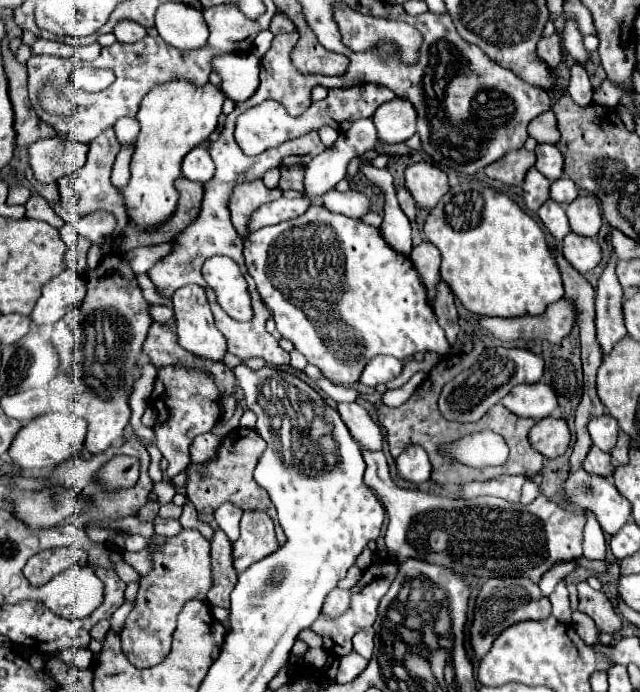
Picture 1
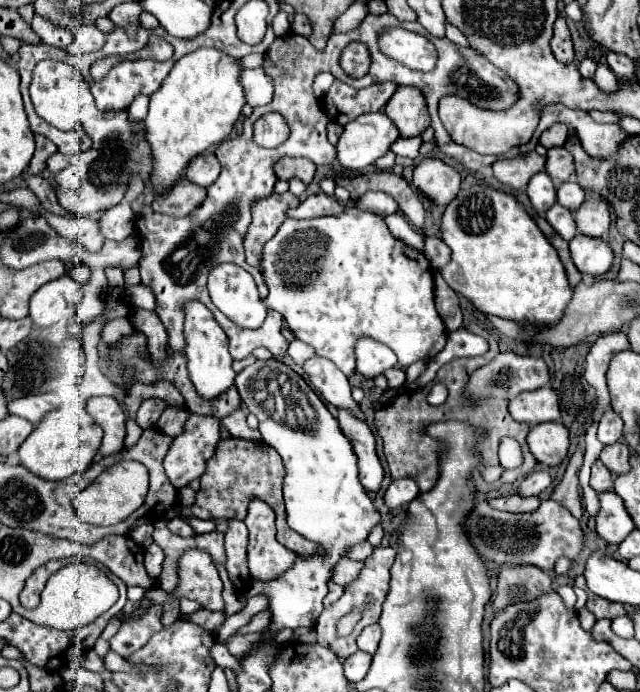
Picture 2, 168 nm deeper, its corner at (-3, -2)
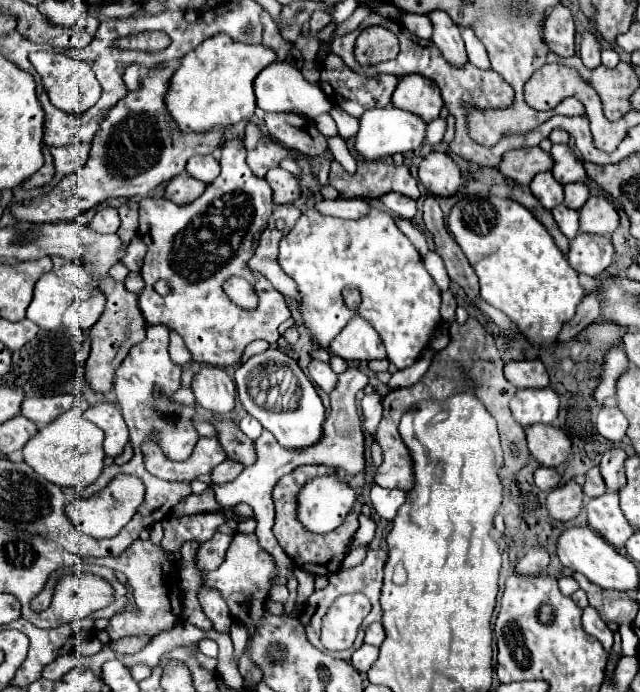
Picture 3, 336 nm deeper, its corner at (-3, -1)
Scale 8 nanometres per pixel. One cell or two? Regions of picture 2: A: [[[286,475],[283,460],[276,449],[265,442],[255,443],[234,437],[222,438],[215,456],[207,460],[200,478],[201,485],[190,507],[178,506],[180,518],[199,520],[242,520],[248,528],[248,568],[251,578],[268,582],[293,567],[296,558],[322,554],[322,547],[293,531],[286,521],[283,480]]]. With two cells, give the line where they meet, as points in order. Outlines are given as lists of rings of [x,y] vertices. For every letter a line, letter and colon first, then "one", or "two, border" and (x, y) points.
A: two, border (244, 520), (250, 500), (253, 497), (264, 500), (275, 514), (277, 539), (298, 555)

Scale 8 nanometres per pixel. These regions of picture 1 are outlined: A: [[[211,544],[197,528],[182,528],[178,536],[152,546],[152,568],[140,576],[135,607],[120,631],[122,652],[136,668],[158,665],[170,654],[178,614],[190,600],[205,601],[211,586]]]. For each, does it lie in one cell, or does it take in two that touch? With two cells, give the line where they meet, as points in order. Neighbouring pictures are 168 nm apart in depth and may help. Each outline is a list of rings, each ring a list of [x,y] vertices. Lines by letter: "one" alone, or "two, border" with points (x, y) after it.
A: one

